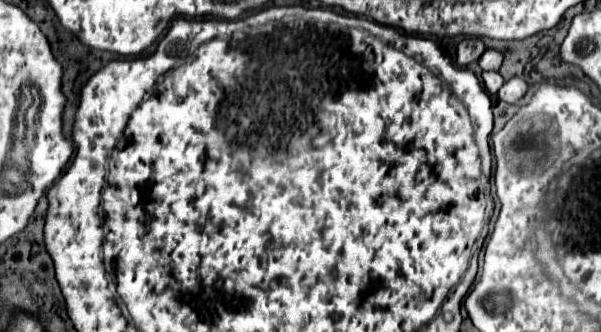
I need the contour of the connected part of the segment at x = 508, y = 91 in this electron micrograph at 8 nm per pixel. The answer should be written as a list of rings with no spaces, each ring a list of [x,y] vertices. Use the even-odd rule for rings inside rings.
[[[512,77],[510,81],[506,81],[502,85],[502,89],[498,91],[498,97],[500,97],[500,101],[514,105],[514,103],[518,103],[526,95],[526,91],[528,91],[526,81],[520,79],[520,77]]]

